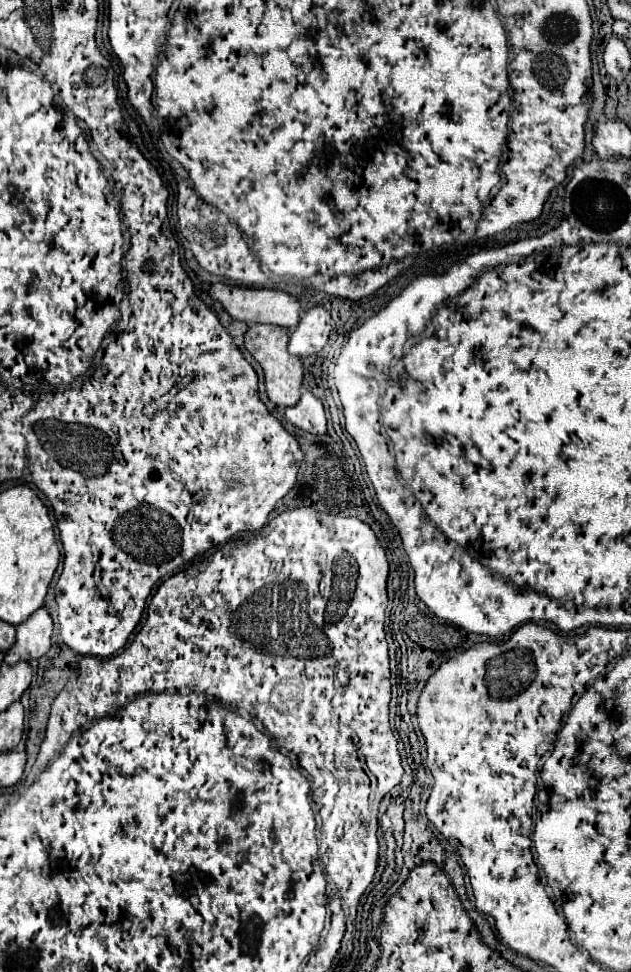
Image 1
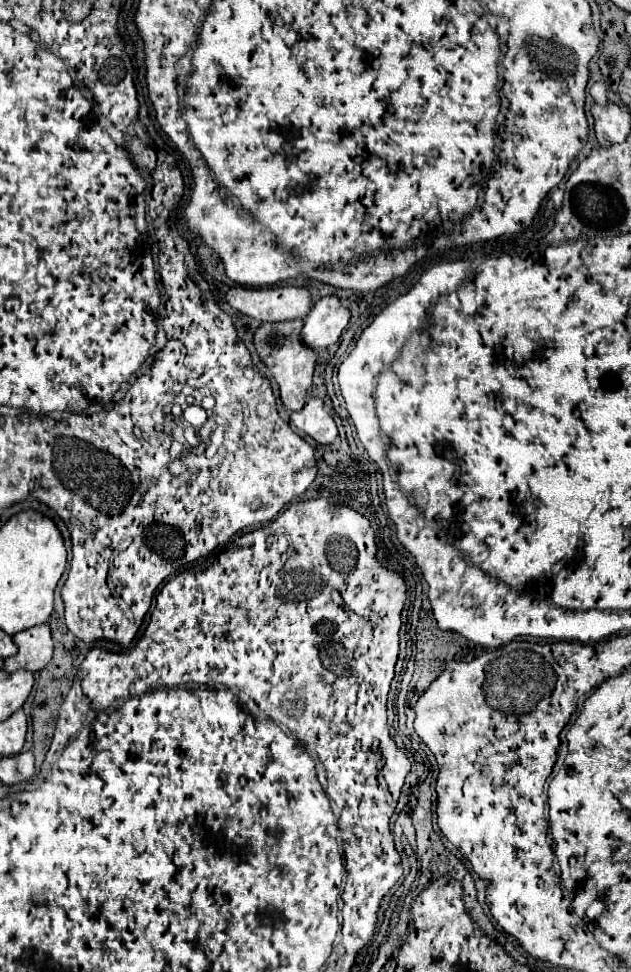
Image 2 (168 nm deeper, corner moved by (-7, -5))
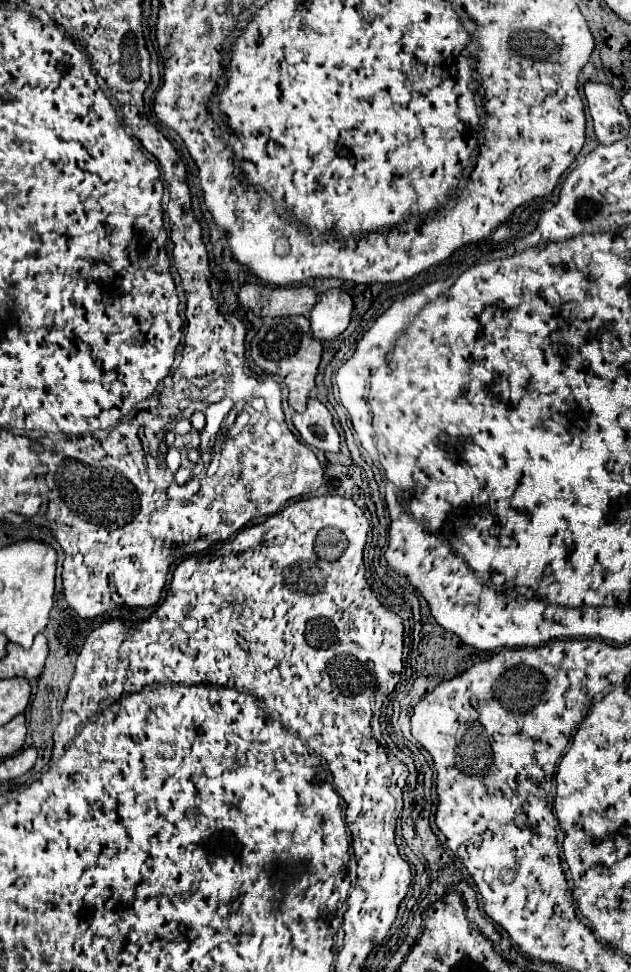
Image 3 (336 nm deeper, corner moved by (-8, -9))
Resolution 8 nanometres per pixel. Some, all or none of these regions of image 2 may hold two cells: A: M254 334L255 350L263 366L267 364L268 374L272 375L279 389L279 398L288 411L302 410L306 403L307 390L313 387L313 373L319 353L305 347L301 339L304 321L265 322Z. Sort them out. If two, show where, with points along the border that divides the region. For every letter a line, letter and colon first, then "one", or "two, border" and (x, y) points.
A: one

